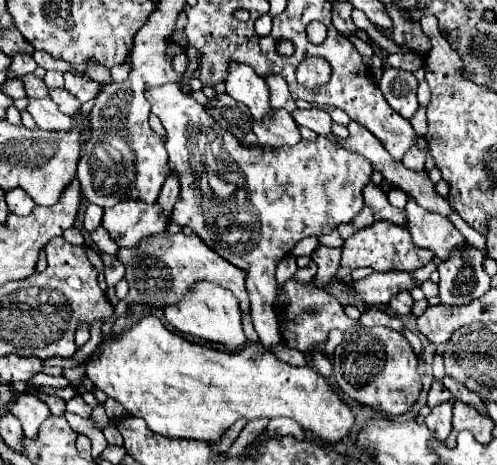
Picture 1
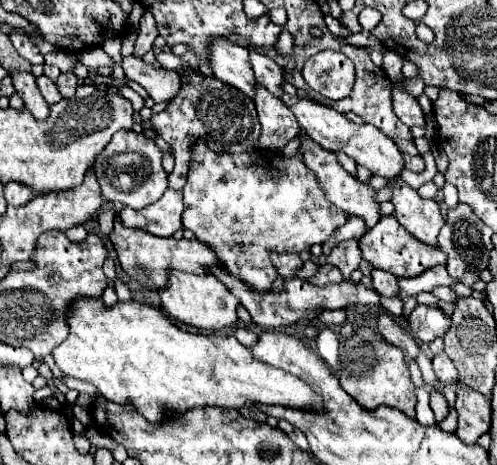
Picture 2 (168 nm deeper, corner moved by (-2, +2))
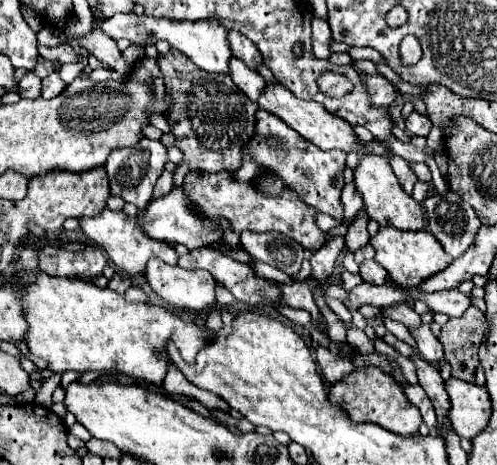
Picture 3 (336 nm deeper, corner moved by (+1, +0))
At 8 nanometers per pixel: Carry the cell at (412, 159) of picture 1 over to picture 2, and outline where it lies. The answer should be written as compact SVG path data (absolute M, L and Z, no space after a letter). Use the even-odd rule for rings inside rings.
M404 154L402 158L404 158L404 168L406 170L412 170L412 172L422 172L424 170L422 156L408 156L408 154Z

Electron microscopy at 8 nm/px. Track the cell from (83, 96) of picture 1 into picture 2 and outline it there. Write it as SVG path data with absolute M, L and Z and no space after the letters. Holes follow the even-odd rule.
M62 72L62 74L58 76L58 80L56 80L58 92L60 92L64 98L72 96L72 92L76 90L76 80L78 80L78 78L76 78L72 72Z

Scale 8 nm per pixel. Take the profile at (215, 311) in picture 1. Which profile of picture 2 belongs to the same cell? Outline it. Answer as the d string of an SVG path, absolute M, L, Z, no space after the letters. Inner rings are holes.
M172 270L166 286L160 290L160 298L162 298L162 306L172 318L196 328L218 330L238 320L236 296L232 296L232 292L220 280L216 280L216 276L210 276L210 274L198 276L198 274L184 274L184 272Z

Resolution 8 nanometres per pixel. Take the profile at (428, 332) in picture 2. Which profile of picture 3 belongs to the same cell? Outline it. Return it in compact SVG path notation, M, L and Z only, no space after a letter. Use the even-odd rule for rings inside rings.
M399 304L399 306L389 306L389 308L383 308L383 318L393 318L401 324L405 324L407 328L417 328L421 326L421 316L407 304Z

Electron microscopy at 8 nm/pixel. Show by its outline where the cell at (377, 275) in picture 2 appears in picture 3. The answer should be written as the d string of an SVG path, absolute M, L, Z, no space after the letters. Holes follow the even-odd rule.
M365 260L361 264L361 272L359 274L369 284L385 284L385 280L387 280L387 270L381 264L377 264L375 260Z

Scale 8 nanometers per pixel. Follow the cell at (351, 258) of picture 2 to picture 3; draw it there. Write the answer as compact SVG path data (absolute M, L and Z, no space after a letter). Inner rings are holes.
M361 212L361 214L357 216L355 224L349 226L349 230L347 230L347 234L345 234L345 246L347 246L347 252L355 252L355 250L359 250L359 248L363 248L363 246L369 244L367 222L369 222L367 214Z

